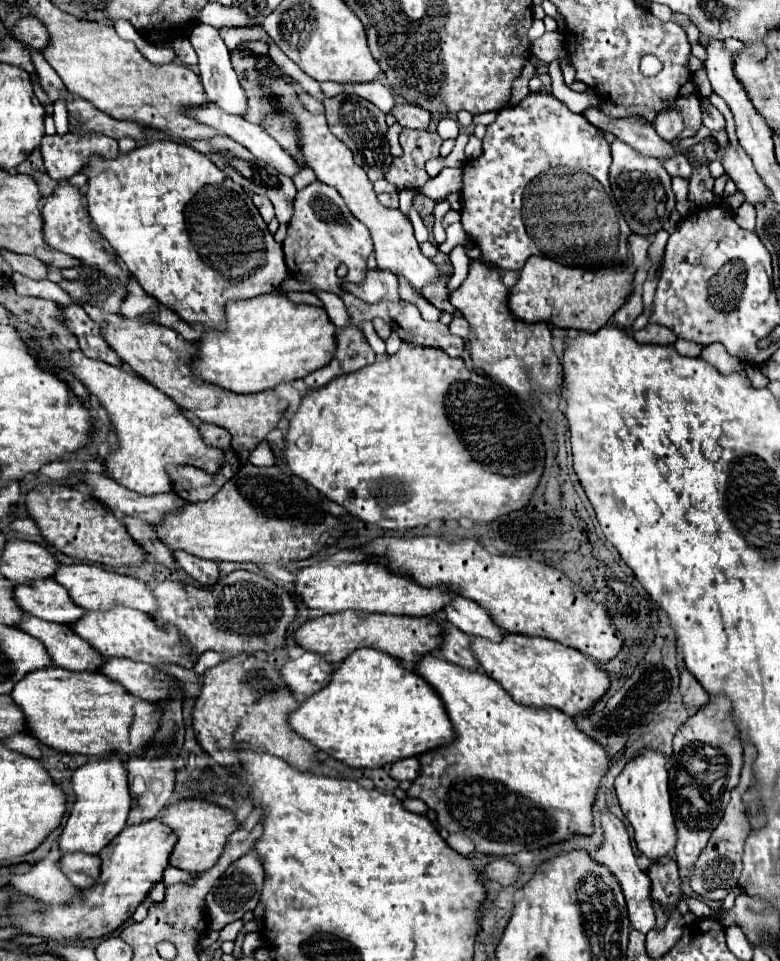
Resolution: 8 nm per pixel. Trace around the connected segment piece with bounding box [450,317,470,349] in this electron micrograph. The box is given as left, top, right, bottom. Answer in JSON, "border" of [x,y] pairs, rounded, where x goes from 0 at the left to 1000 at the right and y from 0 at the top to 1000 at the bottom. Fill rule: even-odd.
{"border":[[[582,330],[579,336],[577,336],[577,344],[587,351],[592,351],[597,355],[597,363],[603,363],[603,357],[600,357],[600,349],[603,349],[603,340],[600,340],[600,334],[595,330]]]}

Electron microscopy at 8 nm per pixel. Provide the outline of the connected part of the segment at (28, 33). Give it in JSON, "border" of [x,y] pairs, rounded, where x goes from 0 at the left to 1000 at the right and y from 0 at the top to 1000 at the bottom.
{"border":[[[33,16],[33,18],[23,20],[18,30],[13,30],[13,34],[21,41],[26,41],[26,43],[31,43],[38,49],[51,51],[51,53],[59,51],[62,45],[64,45],[64,36],[62,36],[56,24],[51,20],[46,20],[46,18],[41,18],[41,16]]]}

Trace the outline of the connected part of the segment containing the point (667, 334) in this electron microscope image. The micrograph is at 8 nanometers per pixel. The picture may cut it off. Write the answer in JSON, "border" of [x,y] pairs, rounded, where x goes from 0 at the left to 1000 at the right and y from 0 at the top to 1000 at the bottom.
{"border":[[[831,336],[826,342],[813,347],[813,353],[823,359],[859,359],[867,355],[867,349],[856,340]]]}

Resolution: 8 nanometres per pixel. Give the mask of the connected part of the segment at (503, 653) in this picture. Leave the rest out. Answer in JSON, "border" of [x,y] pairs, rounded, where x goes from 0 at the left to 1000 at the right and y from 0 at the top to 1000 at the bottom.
{"border":[[[646,659],[641,669],[621,663],[605,663],[605,680],[613,692],[638,709],[662,732],[679,736],[713,736],[726,744],[746,744],[779,717],[782,707],[767,690],[744,677],[700,663],[677,663],[667,659]]]}

